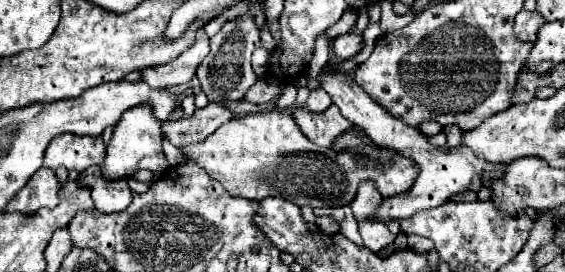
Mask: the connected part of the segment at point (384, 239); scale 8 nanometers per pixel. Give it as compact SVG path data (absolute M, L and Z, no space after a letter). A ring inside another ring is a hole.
M364 220L364 222L358 222L358 230L360 230L360 236L362 236L364 246L368 250L372 250L372 252L378 252L384 246L388 246L388 244L394 242L394 234L382 222Z

